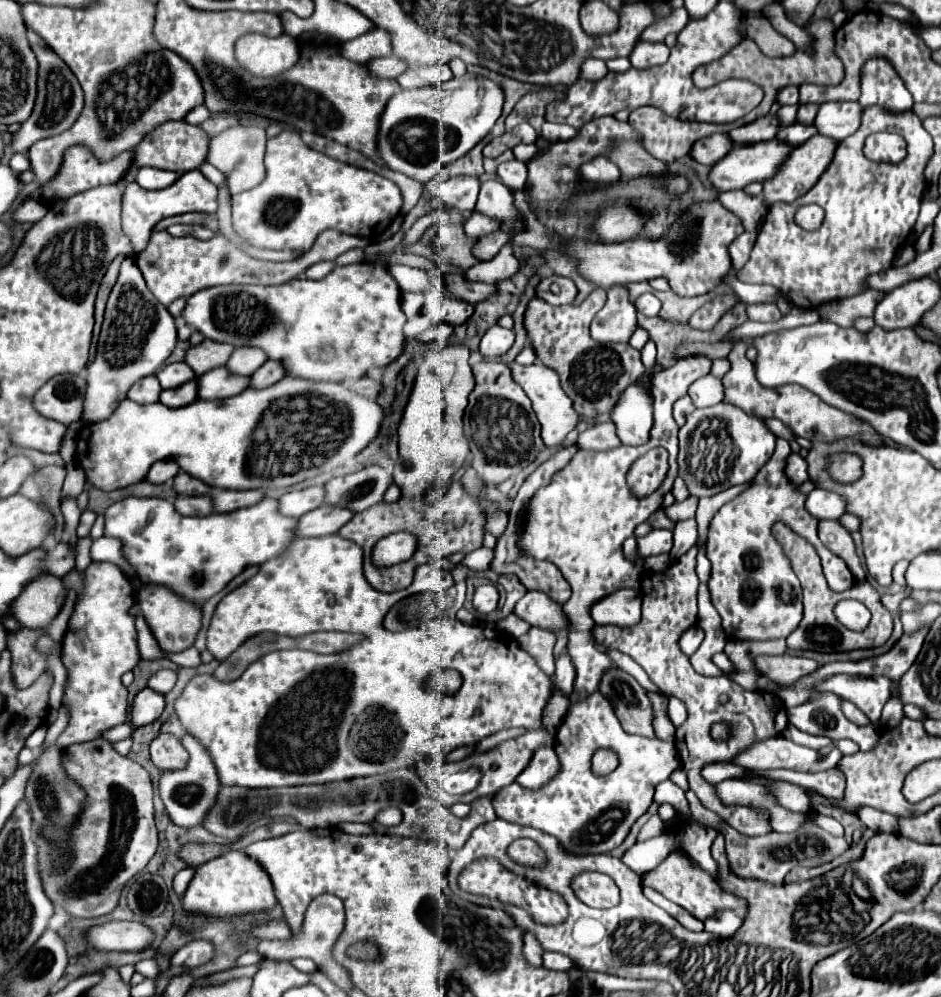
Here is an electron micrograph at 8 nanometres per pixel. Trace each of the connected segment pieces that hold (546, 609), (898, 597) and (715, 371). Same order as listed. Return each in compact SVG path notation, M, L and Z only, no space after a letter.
M528 591L514 605L512 613L516 617L528 621L530 625L538 625L538 627L546 627L546 629L560 631L566 625L566 615L564 615L562 607L558 603L550 601L550 597L540 591Z
M906 591L896 593L896 595L884 595L884 597L882 597L882 605L884 605L892 615L898 615L898 605L900 605L900 601L902 601L904 597L908 597Z
M728 358L715 359L712 361L710 373L715 377L722 379L729 370L730 362L728 361Z

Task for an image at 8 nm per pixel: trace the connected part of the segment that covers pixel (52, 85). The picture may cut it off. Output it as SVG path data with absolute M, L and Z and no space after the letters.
M34 31L28 33L28 41L38 59L38 97L36 97L36 105L34 105L30 119L24 121L20 125L20 129L12 135L10 147L16 153L26 153L30 149L30 145L34 145L36 141L66 131L78 119L82 105L84 105L82 87L80 87L78 79L74 77L74 73L68 69L68 65Z

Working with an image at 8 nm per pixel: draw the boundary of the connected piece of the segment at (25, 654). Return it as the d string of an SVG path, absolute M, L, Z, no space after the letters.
M20 627L6 637L6 647L11 653L11 672L14 675L14 685L18 689L30 687L46 669L46 655L36 649L36 641L42 635L46 635L44 629Z

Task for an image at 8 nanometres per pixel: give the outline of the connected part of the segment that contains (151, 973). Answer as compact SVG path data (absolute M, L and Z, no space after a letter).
M144 959L144 961L138 961L136 963L136 971L142 973L145 978L151 978L156 981L160 969L156 965L156 959Z

